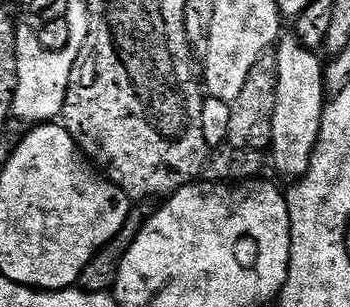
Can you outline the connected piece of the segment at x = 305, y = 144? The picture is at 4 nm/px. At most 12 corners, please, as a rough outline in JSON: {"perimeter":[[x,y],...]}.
{"perimeter":[[296,34],[275,50],[271,167],[309,167],[327,102],[325,67]]}

